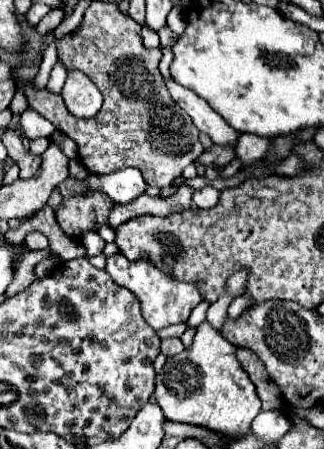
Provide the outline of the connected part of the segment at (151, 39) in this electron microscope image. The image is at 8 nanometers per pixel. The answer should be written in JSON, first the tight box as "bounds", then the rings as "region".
{"bounds":[142,24,160,48],"region":[[[146,24],[142,26],[142,38],[143,44],[146,48],[158,48],[160,46],[159,36],[156,32],[150,30]]]}

